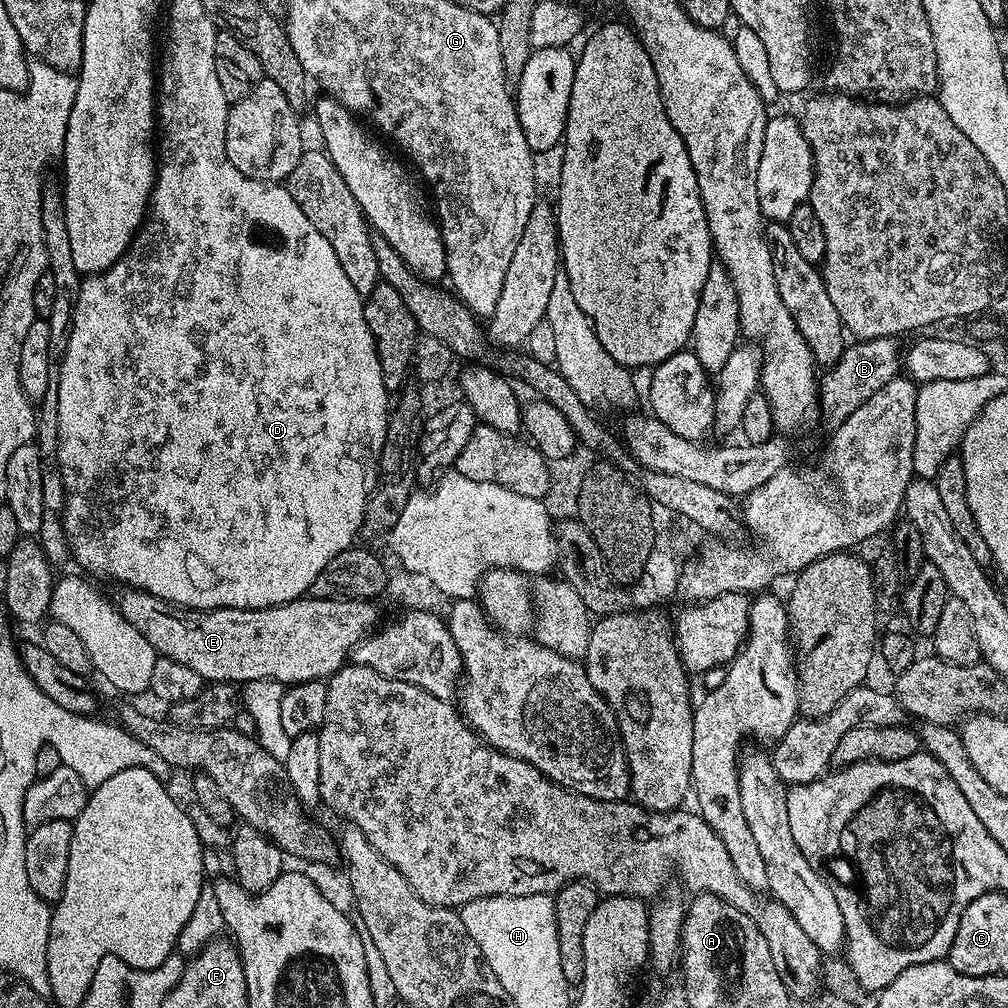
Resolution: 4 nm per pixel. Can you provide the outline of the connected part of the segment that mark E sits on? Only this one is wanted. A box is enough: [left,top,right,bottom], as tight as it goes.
[118,588,377,685]

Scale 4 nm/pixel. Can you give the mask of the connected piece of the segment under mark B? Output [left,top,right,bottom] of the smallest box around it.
[818,336,902,430]

